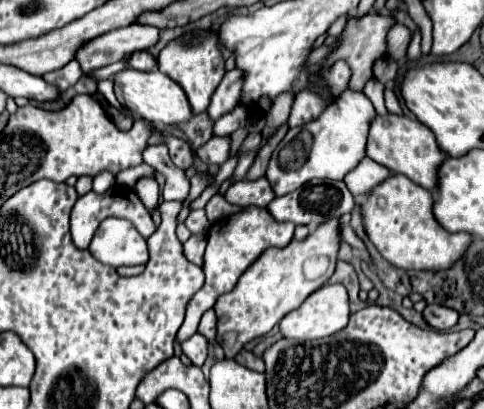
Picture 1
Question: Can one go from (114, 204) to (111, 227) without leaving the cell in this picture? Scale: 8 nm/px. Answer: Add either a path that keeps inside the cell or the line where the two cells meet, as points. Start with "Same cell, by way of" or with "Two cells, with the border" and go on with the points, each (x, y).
Two cells, with the border (88, 249), (102, 220), (111, 217), (129, 220), (134, 225), (134, 228), (148, 240)

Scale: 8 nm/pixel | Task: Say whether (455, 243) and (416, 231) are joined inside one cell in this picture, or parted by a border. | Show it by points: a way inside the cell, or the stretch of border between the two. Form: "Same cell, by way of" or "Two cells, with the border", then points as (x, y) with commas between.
Same cell, by way of (454, 245), (438, 242)

